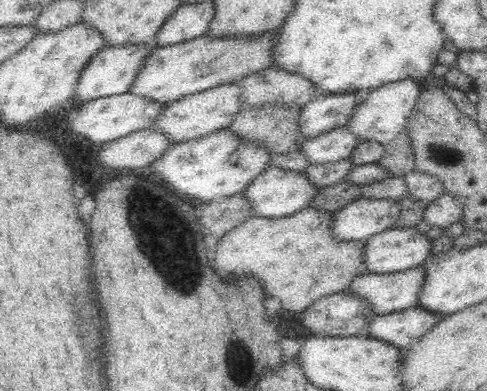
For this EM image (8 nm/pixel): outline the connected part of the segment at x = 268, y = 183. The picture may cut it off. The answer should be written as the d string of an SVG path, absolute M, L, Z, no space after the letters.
M268 166L255 179L252 179L240 193L248 201L252 216L274 219L290 216L294 212L306 209L306 203L317 193L318 189L318 186L308 182L303 172L292 172Z

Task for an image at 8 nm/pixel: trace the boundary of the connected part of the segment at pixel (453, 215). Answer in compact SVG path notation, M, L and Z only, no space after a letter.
M442 194L426 205L423 220L430 228L446 229L459 220L462 211L462 201L459 198Z

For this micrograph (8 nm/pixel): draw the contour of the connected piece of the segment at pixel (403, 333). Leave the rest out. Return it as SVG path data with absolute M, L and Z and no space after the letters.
M419 306L371 318L362 332L363 336L383 340L398 349L407 347L414 339L419 339L433 324L444 317L437 312L428 312Z

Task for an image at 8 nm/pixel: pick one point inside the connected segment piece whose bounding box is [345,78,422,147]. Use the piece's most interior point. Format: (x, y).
(382, 116)

